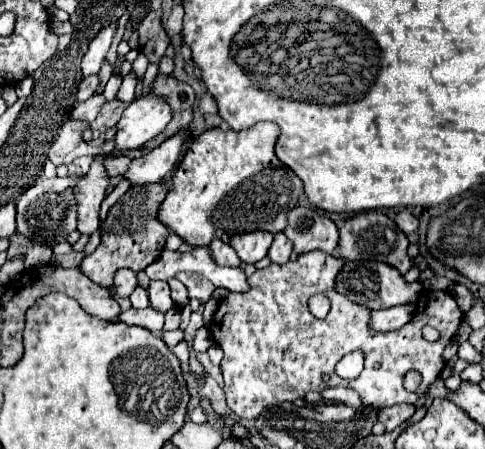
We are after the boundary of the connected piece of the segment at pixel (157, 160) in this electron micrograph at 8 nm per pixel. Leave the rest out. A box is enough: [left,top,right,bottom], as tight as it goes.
[125,128,189,184]

